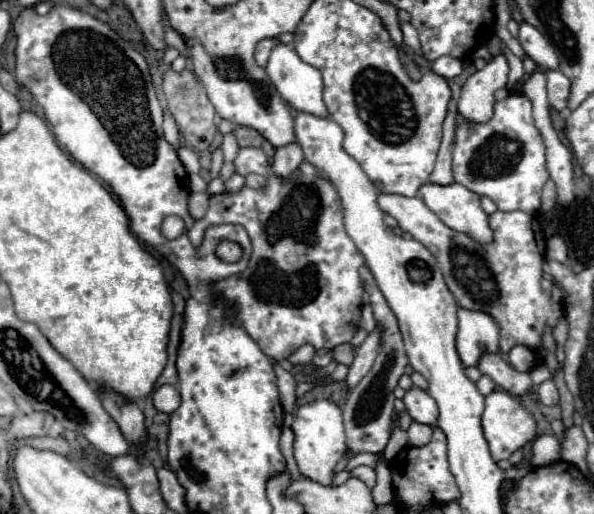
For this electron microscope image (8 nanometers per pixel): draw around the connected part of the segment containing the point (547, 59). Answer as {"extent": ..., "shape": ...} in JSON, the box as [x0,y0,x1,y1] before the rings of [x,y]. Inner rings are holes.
{"extent":[518,23,558,71],"shape":[[[528,23],[520,25],[520,37],[518,37],[522,49],[526,51],[526,55],[540,67],[552,71],[558,69],[558,57],[554,55],[554,47],[550,45],[550,41],[534,27],[530,27]]]}

